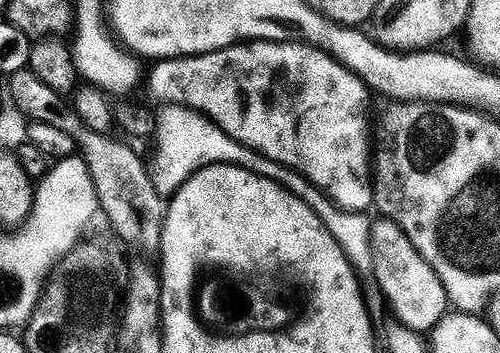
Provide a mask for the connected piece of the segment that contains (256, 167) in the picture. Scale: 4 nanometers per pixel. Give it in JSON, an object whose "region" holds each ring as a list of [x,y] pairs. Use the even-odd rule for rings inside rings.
{"region":[[[196,112],[186,118],[186,128],[188,134],[184,134],[178,144],[164,144],[164,148],[153,149],[154,164],[152,163],[152,175],[156,190],[165,198],[177,196],[178,191],[185,186],[192,177],[211,166],[237,166],[247,168],[258,176],[268,178],[274,184],[279,184],[285,192],[290,192],[290,184],[294,186],[291,194],[300,198],[300,202],[308,205],[313,212],[321,218],[322,224],[336,238],[338,245],[345,250],[346,257],[354,265],[359,273],[369,273],[374,266],[374,243],[370,241],[370,230],[372,220],[369,215],[361,212],[345,212],[339,208],[325,192],[312,185],[306,188],[306,184],[301,178],[294,178],[291,168],[285,168],[282,164],[261,156],[259,152],[254,152],[245,145],[237,144],[235,140],[228,142],[230,136],[224,129],[211,122],[201,112]],[[188,136],[188,138],[186,138]],[[288,182],[288,184],[286,184]]]}

